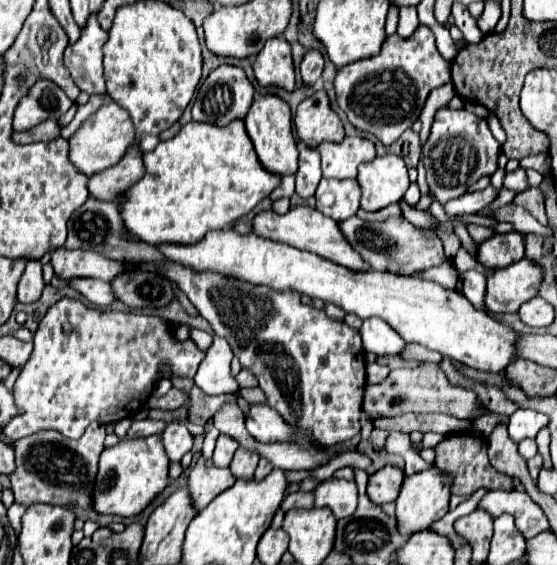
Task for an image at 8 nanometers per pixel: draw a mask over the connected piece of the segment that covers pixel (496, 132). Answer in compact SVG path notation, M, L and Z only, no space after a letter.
M490 111L489 117L487 118L487 123L489 124L489 129L491 130L493 136L502 146L506 141L506 133L503 130L498 118Z

